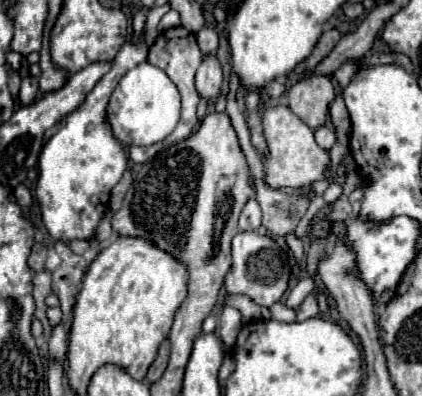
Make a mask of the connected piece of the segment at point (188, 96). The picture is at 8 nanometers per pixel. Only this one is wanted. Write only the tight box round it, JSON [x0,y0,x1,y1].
[129,27,203,163]

